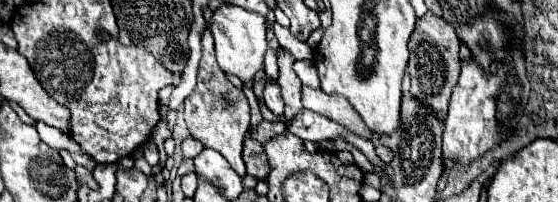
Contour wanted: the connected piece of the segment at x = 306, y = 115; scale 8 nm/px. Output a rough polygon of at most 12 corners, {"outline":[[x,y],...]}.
{"outline":[[302,110],[288,132],[302,140],[320,142],[344,138],[374,164],[386,162],[374,152],[370,140],[344,126]]}

